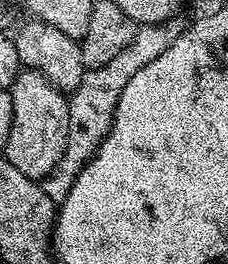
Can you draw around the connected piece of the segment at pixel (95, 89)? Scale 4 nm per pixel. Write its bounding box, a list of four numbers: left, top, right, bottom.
[40,19,183,205]

